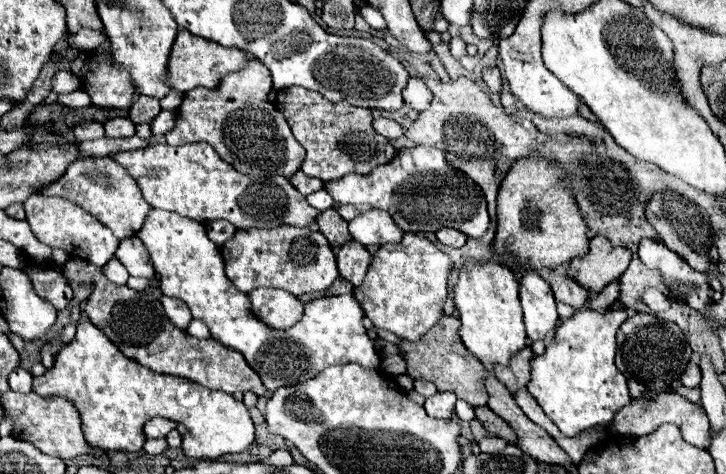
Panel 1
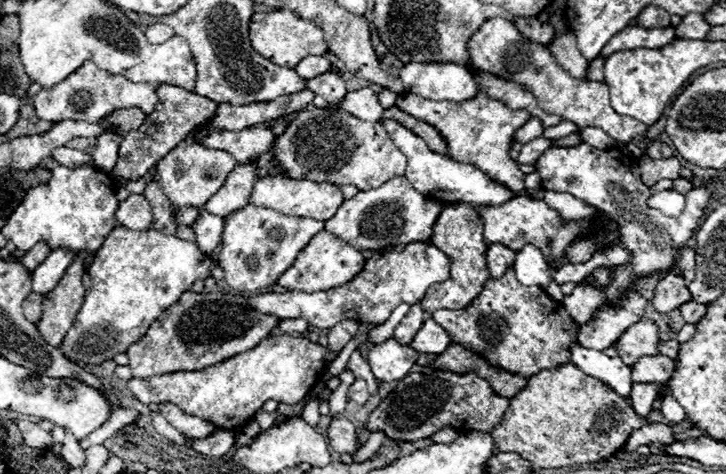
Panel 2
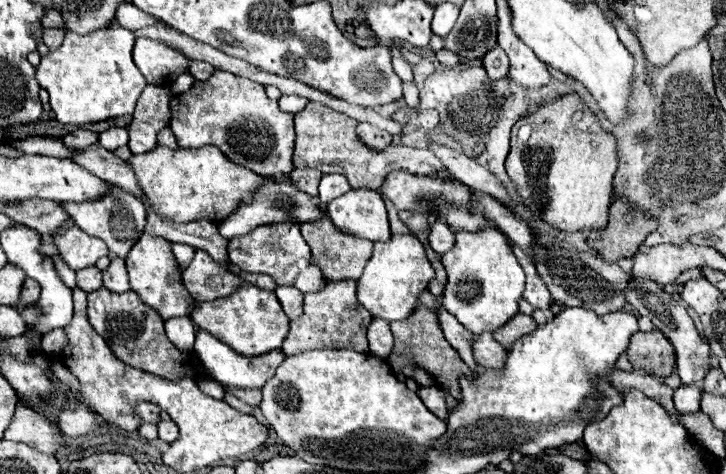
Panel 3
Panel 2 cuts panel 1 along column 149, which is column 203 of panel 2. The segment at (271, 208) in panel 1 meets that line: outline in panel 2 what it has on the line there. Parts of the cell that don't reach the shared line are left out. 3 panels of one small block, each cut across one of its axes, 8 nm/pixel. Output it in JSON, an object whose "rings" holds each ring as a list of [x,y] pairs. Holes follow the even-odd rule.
{"rings":[[[188,142],[188,144],[176,146],[162,160],[158,160],[154,178],[160,182],[162,190],[170,198],[172,206],[184,206],[184,204],[200,206],[216,192],[216,188],[220,188],[224,184],[226,176],[234,170],[234,166],[236,166],[236,160],[232,154],[228,154],[224,150],[204,148],[198,142],[192,142],[192,144]]]}

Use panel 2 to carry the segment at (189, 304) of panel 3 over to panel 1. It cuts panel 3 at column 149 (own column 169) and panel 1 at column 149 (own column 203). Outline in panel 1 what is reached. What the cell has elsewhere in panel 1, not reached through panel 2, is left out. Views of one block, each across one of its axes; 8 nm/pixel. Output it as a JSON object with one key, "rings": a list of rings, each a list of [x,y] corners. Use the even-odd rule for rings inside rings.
{"rings":[[[132,236],[132,240],[120,240],[114,258],[118,258],[134,278],[154,278],[156,274],[146,246],[136,236]]]}

